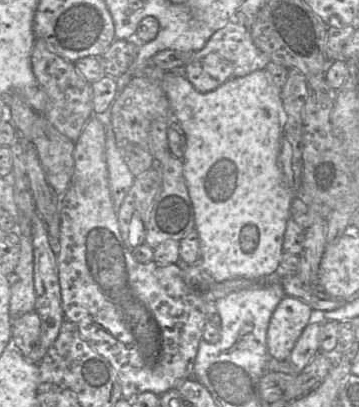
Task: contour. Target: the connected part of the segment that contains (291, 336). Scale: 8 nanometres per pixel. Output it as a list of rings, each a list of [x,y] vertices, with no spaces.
[[[285,296],[277,305],[267,330],[267,349],[277,360],[288,360],[298,338],[313,317],[313,309],[303,301]]]

